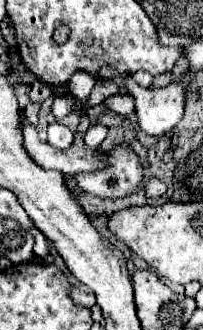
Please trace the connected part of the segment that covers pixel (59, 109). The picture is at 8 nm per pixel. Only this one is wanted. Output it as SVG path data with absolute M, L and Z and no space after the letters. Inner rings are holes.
M69 93L69 95L63 95L63 97L55 97L51 113L53 113L53 117L57 117L57 121L61 121L63 117L67 117L69 113L79 111L79 109L85 109L85 103Z

